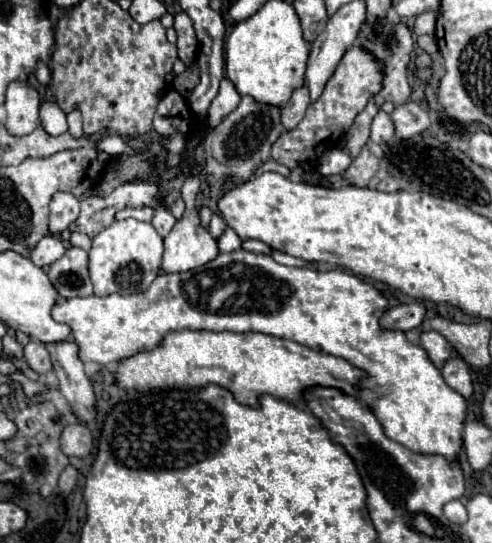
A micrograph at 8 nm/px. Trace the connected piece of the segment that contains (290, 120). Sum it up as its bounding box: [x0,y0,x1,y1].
[282,84,310,130]

